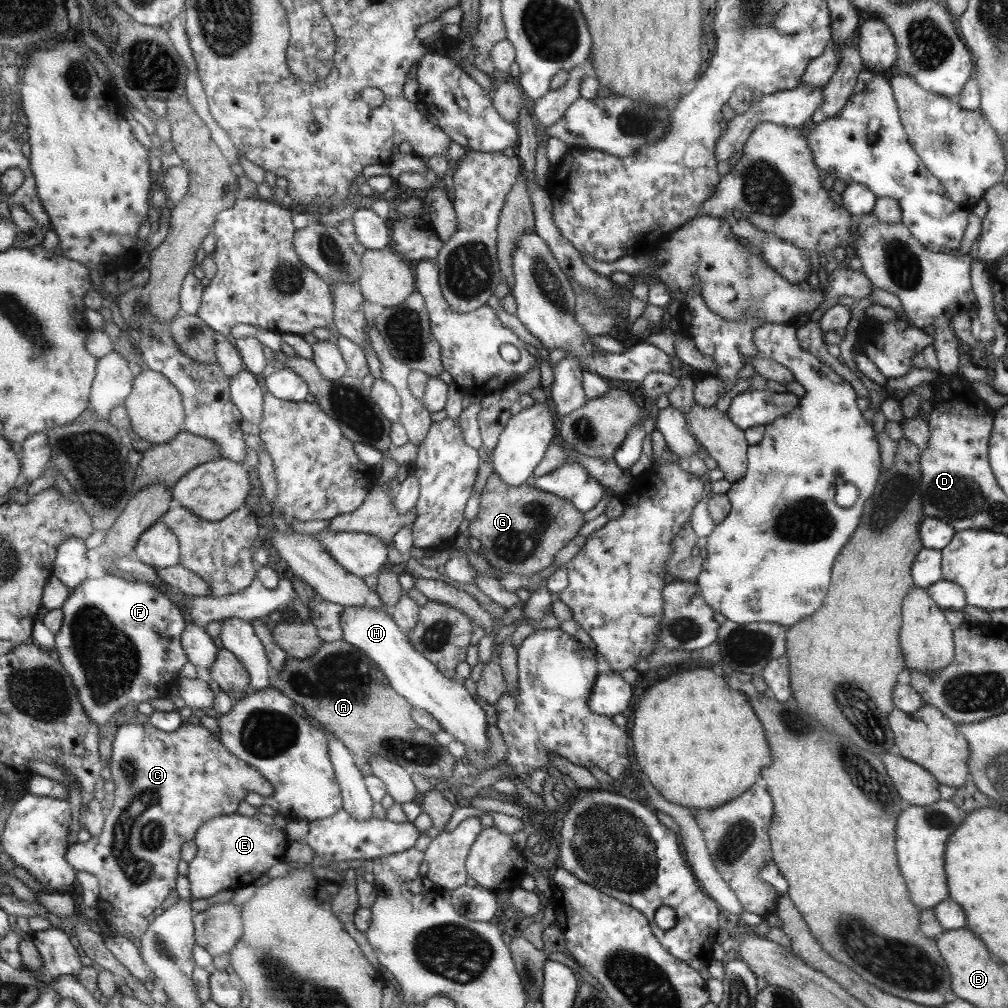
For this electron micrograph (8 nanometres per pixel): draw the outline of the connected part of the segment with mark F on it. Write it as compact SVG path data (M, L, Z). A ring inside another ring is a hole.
M111 573L97 579L88 579L74 590L63 610L66 619L56 638L55 655L74 677L80 699L83 700L88 715L98 725L112 720L118 710L130 706L132 702L166 697L172 684L179 678L181 669L188 662L182 642L186 628L185 616L164 593L148 584L125 580L120 575Z

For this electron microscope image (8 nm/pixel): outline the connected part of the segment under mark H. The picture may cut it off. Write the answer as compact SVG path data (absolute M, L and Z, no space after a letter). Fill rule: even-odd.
M344 607L342 624L343 640L370 657L387 674L392 688L410 701L416 710L424 710L434 716L443 731L452 739L460 740L467 750L482 754L488 750L489 740L485 729L490 722L487 721L486 710L468 692L464 681L448 677L440 672L436 664L420 654L392 616L374 608Z

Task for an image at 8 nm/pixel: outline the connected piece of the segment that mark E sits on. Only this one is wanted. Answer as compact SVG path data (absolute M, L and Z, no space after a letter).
M238 812L216 816L204 823L194 840L198 853L188 866L187 878L193 899L210 898L220 890L235 890L254 884L256 878L265 875L276 862L282 863L288 844L284 830L272 830L272 827L262 823L256 816L242 816Z

